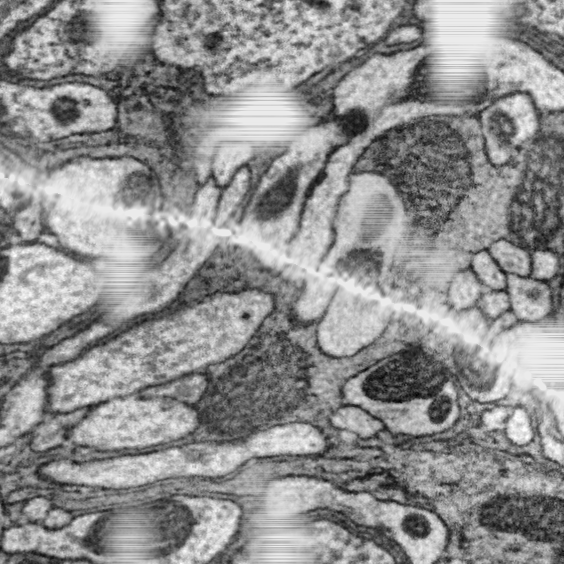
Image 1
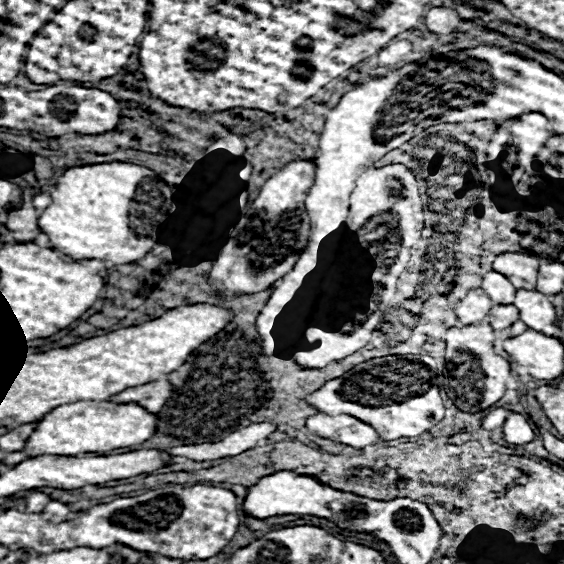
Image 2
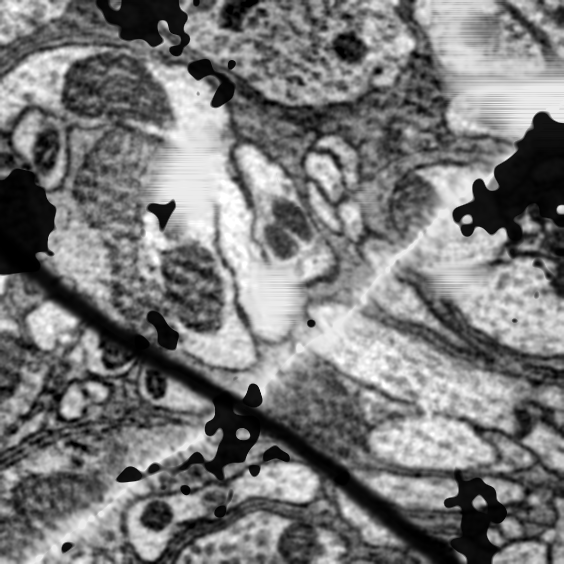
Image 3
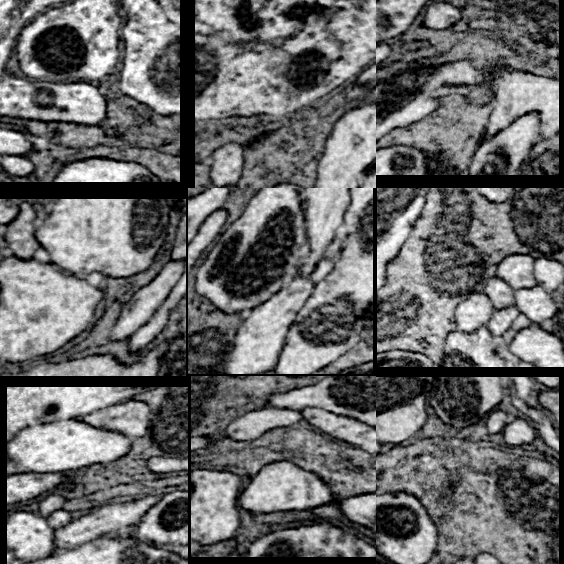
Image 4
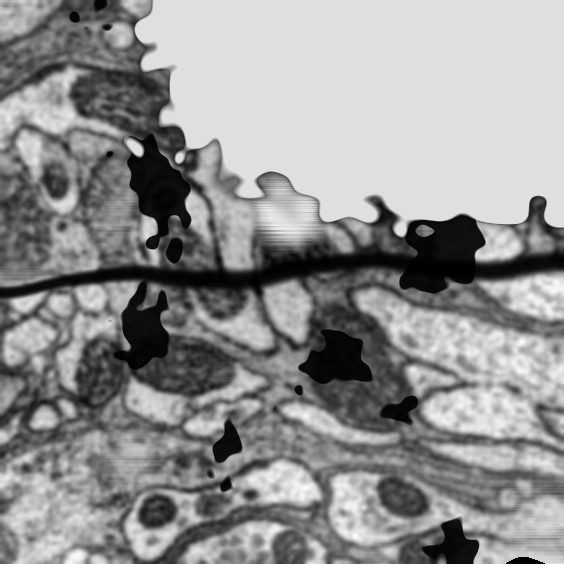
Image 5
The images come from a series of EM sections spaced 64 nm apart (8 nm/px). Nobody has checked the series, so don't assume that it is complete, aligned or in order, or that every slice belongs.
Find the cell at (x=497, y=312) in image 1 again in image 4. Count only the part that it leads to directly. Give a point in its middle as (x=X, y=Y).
(x=502, y=320)

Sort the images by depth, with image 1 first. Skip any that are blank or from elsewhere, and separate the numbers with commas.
1, 3, 2, 5, 4

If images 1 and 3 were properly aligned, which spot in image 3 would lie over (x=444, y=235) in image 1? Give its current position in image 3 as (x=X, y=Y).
(x=104, y=251)

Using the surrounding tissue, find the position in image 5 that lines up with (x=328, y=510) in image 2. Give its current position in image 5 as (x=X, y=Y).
(x=235, y=500)

